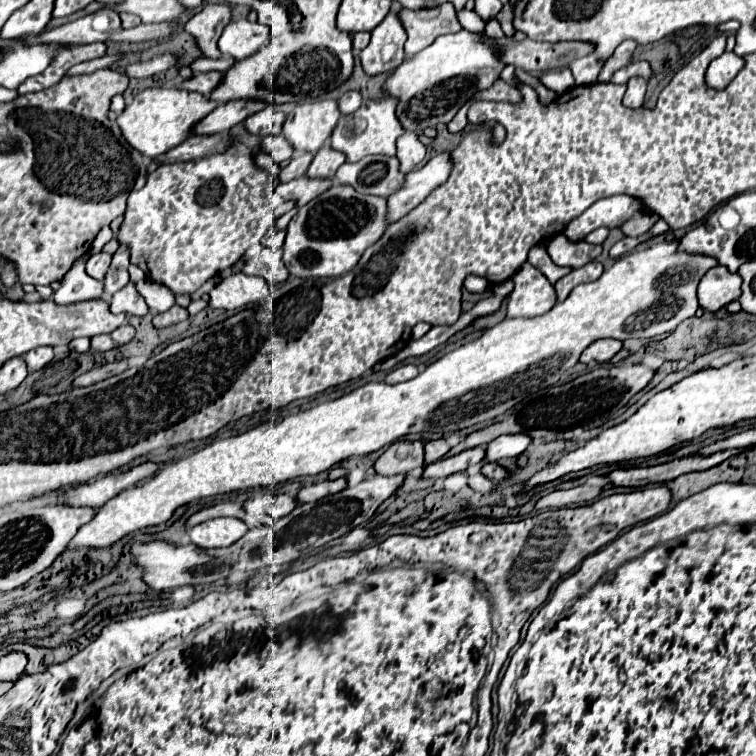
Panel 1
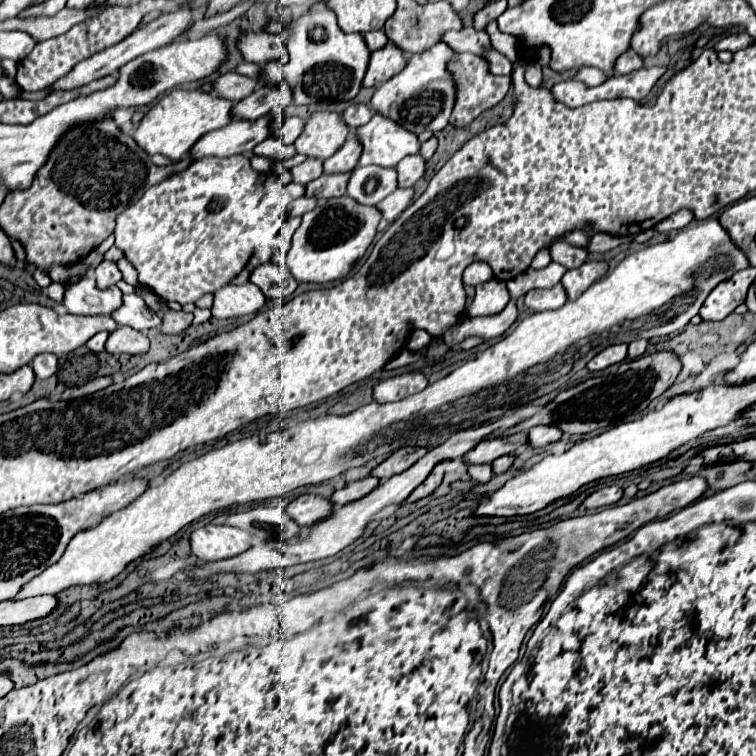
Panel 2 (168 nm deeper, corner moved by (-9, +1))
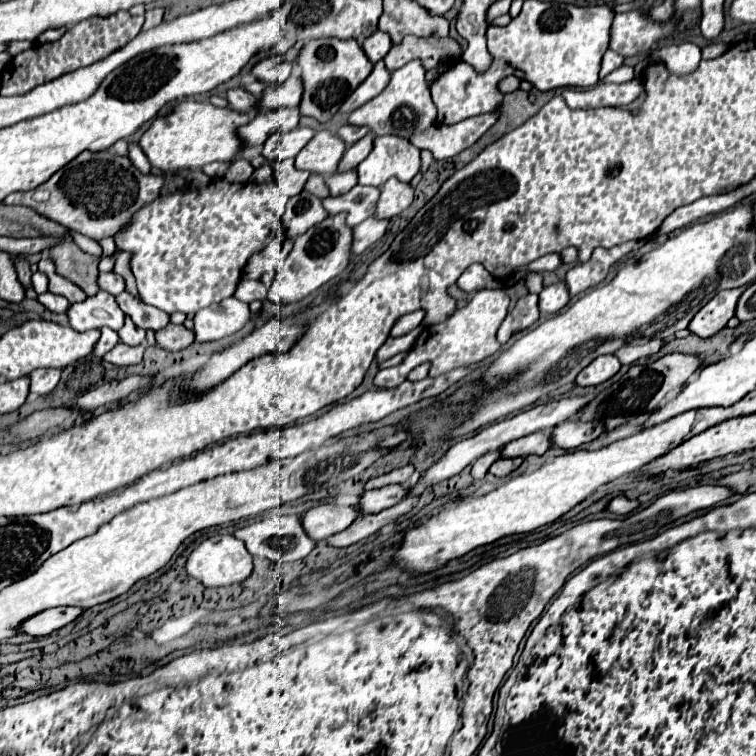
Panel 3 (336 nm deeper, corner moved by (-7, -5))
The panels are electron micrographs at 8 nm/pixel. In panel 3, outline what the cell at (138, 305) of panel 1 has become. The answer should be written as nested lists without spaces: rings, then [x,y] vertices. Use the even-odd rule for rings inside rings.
[[[125,317],[125,325],[121,327],[119,337],[121,337],[121,341],[127,343],[127,345],[141,345],[141,343],[145,341],[145,331],[139,329],[139,327],[135,327],[133,321],[131,321],[129,317]]]

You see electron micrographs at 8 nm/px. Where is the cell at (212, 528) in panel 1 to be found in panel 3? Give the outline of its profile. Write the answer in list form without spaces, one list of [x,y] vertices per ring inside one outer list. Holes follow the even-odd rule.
[[[215,535],[205,539],[197,549],[187,559],[187,575],[203,583],[205,587],[227,587],[233,583],[243,583],[251,571],[253,571],[253,561],[251,555],[245,551],[245,545],[233,537],[233,535]]]

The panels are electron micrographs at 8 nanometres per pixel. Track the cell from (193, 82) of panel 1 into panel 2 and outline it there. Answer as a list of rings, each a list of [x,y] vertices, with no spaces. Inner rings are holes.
[[[229,71],[229,73],[223,73],[215,79],[213,83],[213,93],[223,97],[223,99],[229,99],[233,103],[241,101],[243,97],[251,95],[251,91],[255,89],[257,85],[257,79],[251,79],[251,77],[245,77],[245,75],[239,75],[235,71]]]

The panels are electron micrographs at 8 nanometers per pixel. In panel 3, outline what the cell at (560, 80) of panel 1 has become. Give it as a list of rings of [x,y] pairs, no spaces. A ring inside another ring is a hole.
[[[619,67],[615,69],[609,77],[605,77],[601,83],[625,83],[625,81],[631,81],[635,79],[635,69],[633,67]]]

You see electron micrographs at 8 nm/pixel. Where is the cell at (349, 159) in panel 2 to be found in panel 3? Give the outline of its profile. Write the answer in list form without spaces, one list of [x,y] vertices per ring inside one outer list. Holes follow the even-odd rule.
[[[367,133],[361,141],[357,141],[355,145],[351,145],[351,147],[345,151],[345,155],[343,155],[341,163],[339,163],[339,171],[357,169],[357,165],[371,153],[371,149],[373,149],[373,139],[375,139],[375,135],[373,135],[373,133]]]

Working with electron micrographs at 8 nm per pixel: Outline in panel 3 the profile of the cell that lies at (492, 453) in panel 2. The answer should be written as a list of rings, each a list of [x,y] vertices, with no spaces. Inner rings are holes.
[[[537,431],[533,435],[525,435],[507,443],[501,453],[503,457],[527,457],[527,455],[543,455],[551,447],[551,431]]]

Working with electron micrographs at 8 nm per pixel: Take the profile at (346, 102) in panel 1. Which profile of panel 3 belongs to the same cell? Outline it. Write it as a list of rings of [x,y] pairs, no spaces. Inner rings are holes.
[[[343,125],[339,129],[339,137],[345,141],[347,147],[351,147],[353,143],[357,143],[361,137],[365,137],[369,133],[367,127],[353,127],[353,125]]]

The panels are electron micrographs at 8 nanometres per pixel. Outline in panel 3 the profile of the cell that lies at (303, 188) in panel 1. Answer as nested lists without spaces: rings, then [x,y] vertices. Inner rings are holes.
[[[345,171],[345,173],[335,173],[325,177],[325,183],[331,191],[331,195],[345,195],[357,185],[357,171]]]

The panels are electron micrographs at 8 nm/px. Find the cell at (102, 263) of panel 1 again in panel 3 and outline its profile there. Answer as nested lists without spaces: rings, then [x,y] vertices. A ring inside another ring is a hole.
[[[99,273],[99,287],[111,295],[125,291],[125,279],[117,273]]]

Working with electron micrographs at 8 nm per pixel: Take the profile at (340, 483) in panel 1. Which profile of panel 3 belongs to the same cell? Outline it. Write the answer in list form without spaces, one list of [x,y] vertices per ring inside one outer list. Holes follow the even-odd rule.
[[[389,485],[389,487],[365,491],[363,497],[361,497],[359,507],[361,507],[363,513],[379,513],[383,509],[389,509],[389,507],[397,505],[407,495],[409,495],[409,487],[405,487],[405,485]]]

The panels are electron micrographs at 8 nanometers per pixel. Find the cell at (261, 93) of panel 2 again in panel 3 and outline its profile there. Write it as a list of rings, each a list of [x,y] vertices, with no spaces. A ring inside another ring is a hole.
[[[293,69],[289,79],[285,83],[271,83],[267,85],[259,109],[279,109],[279,107],[297,107],[301,103],[303,95],[303,83],[301,83],[301,71]]]

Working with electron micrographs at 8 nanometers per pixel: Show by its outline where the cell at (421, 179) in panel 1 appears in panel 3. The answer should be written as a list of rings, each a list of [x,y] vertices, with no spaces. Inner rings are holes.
[[[365,219],[365,223],[359,223],[353,227],[353,243],[351,243],[351,255],[361,255],[371,243],[383,237],[387,229],[387,219]]]

